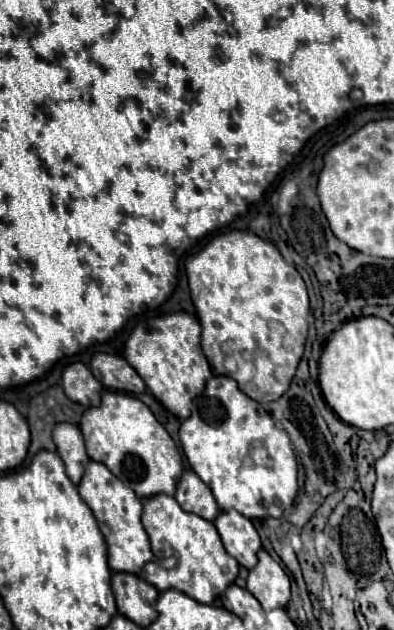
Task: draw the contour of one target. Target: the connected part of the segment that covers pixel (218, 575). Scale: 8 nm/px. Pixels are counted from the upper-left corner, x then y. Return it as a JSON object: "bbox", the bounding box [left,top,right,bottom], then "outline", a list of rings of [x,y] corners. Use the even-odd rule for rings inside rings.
{"bbox":[142,494,238,604],"outline":[[[156,494],[146,498],[142,524],[154,554],[154,558],[144,566],[142,578],[160,592],[174,588],[202,604],[212,604],[216,596],[220,596],[236,580],[238,562],[224,550],[216,526],[196,514],[184,512],[174,496]]]}

